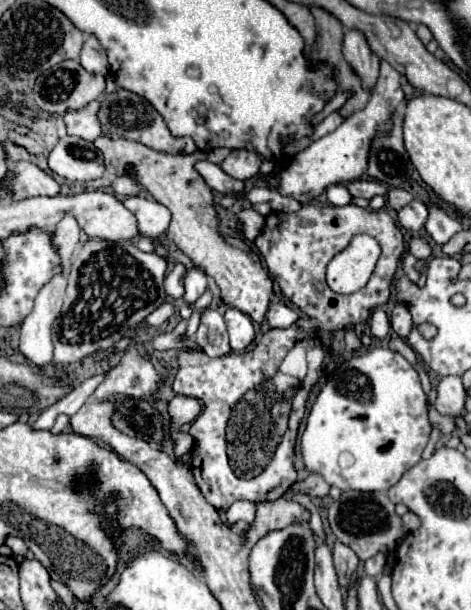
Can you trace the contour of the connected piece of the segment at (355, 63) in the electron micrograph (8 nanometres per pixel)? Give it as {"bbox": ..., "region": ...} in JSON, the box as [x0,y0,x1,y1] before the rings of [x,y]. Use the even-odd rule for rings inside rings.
{"bbox":[342,30,380,90],"region":[[[346,30],[342,52],[344,52],[344,58],[348,60],[348,64],[362,78],[362,86],[366,90],[372,90],[378,80],[380,58],[376,58],[376,54],[372,54],[364,34],[360,34],[360,30]]]}

